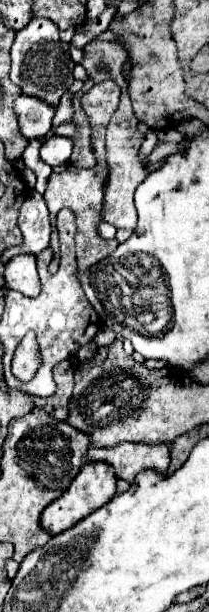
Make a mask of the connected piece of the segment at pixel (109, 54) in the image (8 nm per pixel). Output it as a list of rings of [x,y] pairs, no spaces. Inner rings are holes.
[[[93,39],[91,43],[87,43],[83,47],[83,59],[81,59],[81,65],[85,67],[87,71],[87,81],[85,85],[91,87],[99,77],[99,69],[97,69],[97,63],[103,61],[111,67],[111,73],[109,77],[119,85],[119,87],[125,87],[125,77],[123,77],[123,71],[125,71],[125,65],[131,61],[129,53],[125,51],[125,47],[121,43],[115,43],[115,41],[99,41],[99,39]]]

